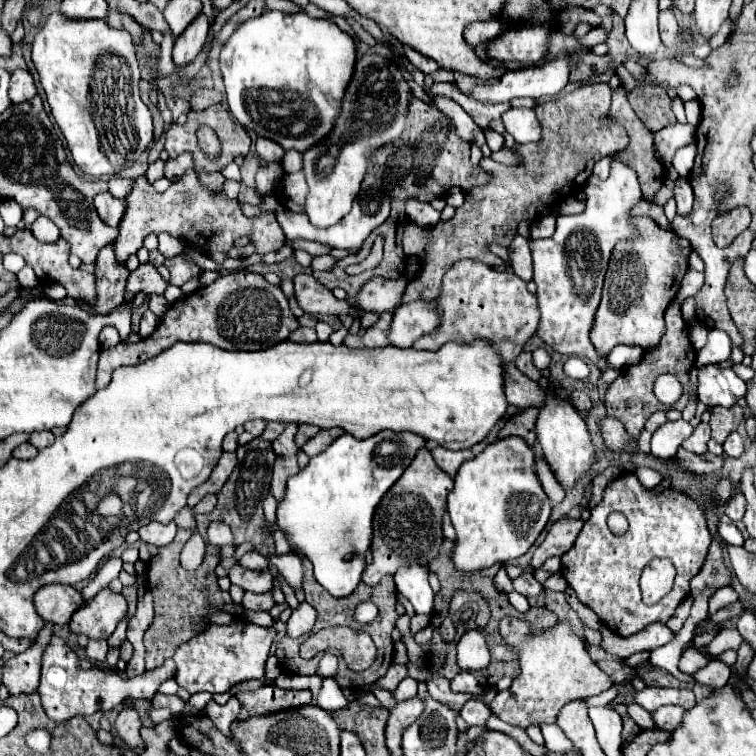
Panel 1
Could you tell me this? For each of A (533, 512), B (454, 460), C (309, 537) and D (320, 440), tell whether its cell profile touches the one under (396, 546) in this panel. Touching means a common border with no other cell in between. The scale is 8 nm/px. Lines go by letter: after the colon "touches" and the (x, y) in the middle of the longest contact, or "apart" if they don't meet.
A: touches (447, 496)
B: touches (439, 466)
C: touches (377, 505)
D: apart

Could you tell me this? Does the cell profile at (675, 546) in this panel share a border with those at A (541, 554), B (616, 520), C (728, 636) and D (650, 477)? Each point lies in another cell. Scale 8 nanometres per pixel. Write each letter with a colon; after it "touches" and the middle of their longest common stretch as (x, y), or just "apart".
A: touches (575, 539)
B: touches (625, 518)
C: apart
D: touches (641, 483)

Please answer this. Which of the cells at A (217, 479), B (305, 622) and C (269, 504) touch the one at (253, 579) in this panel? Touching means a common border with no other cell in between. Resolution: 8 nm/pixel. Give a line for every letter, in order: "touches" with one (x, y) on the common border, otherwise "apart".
A: apart
B: apart
C: apart

